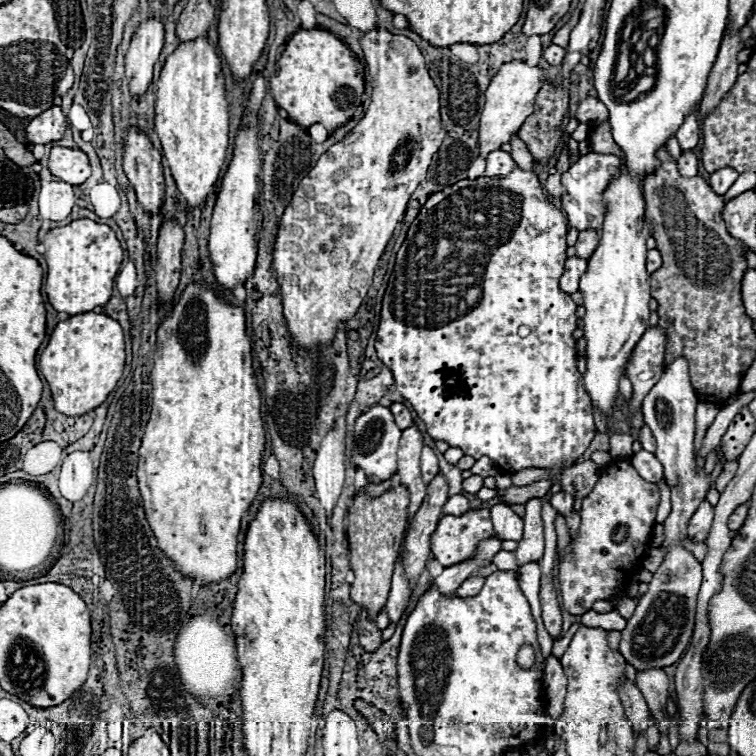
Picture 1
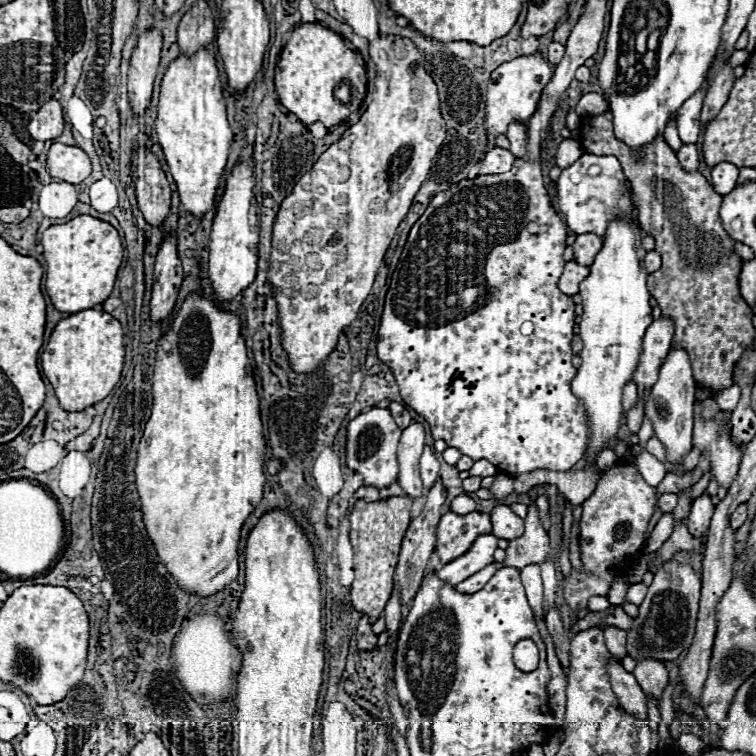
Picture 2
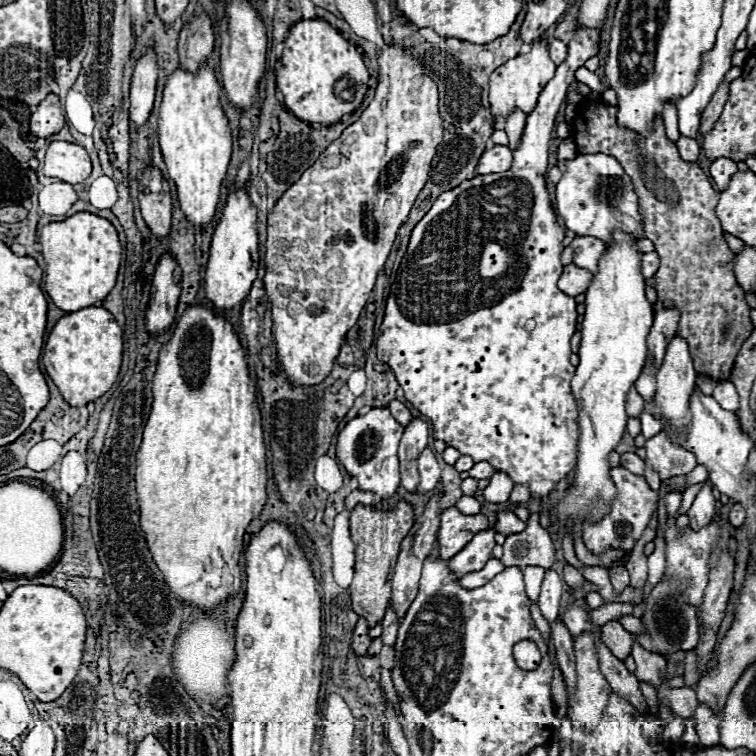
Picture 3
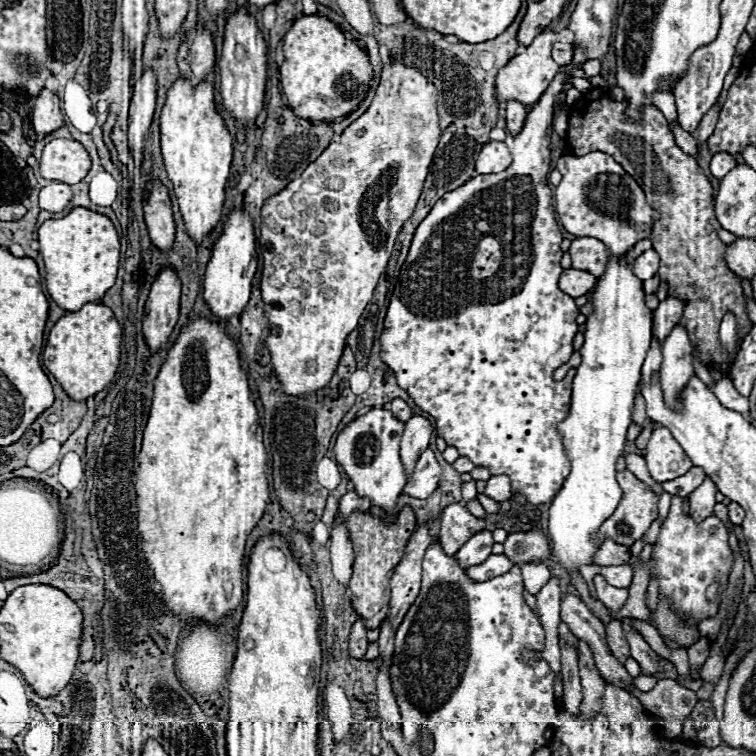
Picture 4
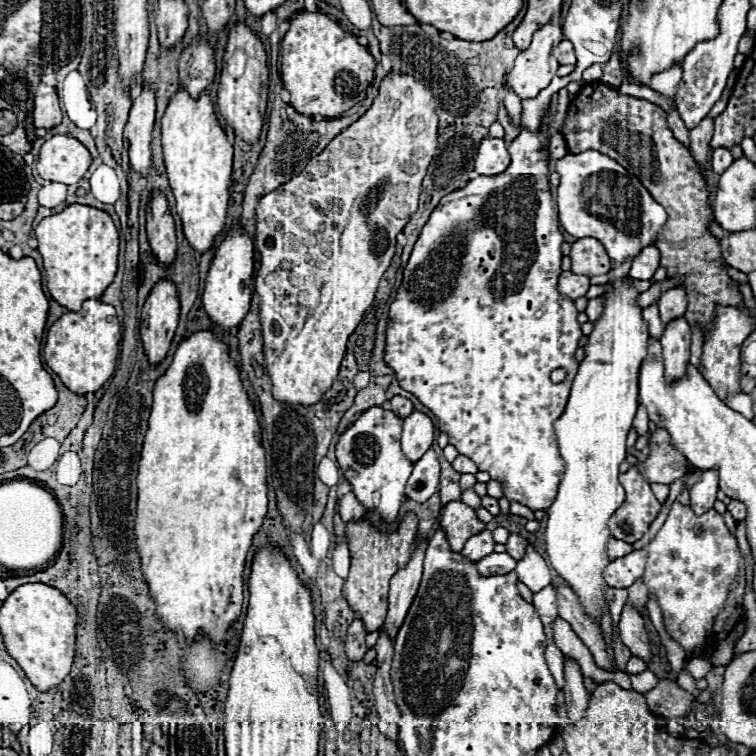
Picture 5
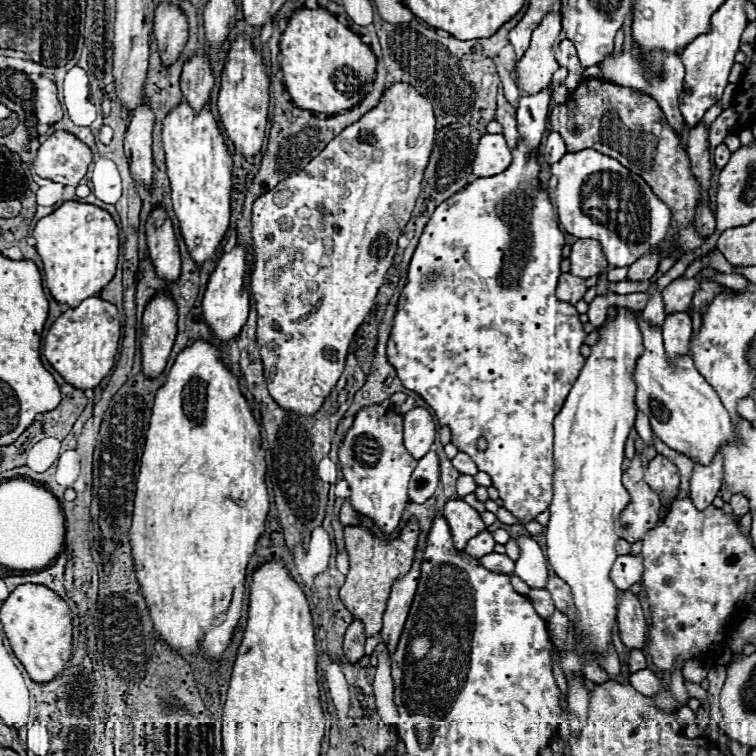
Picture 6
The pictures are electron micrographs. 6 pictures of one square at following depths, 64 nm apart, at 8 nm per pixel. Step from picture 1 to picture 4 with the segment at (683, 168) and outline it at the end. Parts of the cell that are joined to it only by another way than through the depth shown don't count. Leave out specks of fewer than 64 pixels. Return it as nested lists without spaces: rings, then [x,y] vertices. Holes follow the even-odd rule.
[[[676,124],[676,128],[674,128],[674,138],[676,138],[676,144],[680,146],[680,150],[682,150],[684,154],[688,154],[688,156],[696,156],[696,154],[698,154],[698,146],[696,146],[692,134],[684,132],[684,130],[680,128],[680,124]]]

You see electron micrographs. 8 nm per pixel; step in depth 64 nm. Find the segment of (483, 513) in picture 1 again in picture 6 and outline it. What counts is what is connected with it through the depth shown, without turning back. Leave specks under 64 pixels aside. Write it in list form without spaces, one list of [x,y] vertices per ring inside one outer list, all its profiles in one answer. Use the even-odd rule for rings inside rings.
[[[448,500],[442,508],[442,516],[450,526],[452,540],[458,550],[464,550],[466,542],[474,538],[474,534],[486,530],[486,524],[480,520],[480,514],[464,500]]]

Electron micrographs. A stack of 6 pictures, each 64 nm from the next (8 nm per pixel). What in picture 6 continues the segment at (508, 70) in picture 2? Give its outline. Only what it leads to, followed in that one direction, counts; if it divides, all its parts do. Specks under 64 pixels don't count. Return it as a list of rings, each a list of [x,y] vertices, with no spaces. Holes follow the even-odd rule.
[[[552,10],[532,32],[530,48],[516,64],[514,82],[518,90],[530,96],[546,88],[552,82],[552,74],[560,68],[552,52],[552,46],[564,38],[560,20],[562,20],[560,12]]]

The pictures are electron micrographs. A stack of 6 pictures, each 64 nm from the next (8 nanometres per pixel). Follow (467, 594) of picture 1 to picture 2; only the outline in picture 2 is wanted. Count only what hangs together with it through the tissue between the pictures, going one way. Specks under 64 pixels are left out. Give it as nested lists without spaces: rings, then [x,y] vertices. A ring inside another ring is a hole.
[[[490,564],[490,566],[482,568],[480,572],[472,574],[470,578],[466,578],[464,582],[460,582],[460,584],[456,586],[456,590],[462,590],[462,594],[474,594],[474,592],[478,592],[478,590],[484,588],[484,584],[494,576],[494,572],[496,572],[496,566]]]

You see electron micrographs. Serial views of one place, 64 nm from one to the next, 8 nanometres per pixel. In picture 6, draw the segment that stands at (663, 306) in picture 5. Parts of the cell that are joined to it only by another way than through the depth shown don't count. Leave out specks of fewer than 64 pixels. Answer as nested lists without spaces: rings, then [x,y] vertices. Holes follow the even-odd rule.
[[[676,278],[670,286],[662,290],[662,300],[664,300],[664,312],[674,314],[688,310],[690,300],[694,292],[698,290],[698,280],[696,278]]]

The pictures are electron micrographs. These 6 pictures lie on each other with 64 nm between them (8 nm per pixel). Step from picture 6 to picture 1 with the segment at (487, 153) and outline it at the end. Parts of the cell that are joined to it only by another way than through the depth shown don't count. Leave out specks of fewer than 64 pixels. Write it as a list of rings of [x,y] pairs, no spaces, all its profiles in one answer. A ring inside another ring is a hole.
[[[494,150],[488,154],[486,158],[486,170],[484,170],[484,176],[506,176],[510,174],[512,170],[516,168],[512,156],[504,150]]]

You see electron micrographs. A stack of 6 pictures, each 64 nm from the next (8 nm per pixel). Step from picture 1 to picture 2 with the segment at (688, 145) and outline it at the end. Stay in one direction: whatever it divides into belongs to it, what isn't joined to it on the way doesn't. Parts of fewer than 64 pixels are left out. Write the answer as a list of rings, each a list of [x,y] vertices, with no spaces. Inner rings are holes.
[[[706,84],[690,98],[684,102],[682,110],[680,110],[680,118],[678,118],[678,134],[680,140],[684,144],[696,144],[698,134],[700,134],[700,108],[702,108],[702,100],[704,100],[704,92],[706,92]]]

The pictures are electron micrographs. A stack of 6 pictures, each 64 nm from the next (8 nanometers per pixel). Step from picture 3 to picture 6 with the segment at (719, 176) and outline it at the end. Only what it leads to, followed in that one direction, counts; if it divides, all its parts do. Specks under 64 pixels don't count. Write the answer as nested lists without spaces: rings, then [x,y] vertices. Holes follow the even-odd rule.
[[[720,144],[720,146],[716,146],[716,150],[714,150],[714,164],[716,164],[716,168],[718,170],[722,170],[722,166],[726,166],[726,162],[730,160],[730,150],[724,146],[724,144]]]

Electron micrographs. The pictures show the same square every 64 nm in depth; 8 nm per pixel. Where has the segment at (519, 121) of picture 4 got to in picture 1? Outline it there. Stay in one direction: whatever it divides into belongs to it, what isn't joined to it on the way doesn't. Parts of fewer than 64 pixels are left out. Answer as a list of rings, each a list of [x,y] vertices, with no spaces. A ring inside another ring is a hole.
[[[516,134],[512,136],[510,144],[512,144],[512,158],[514,158],[514,162],[518,164],[518,168],[520,168],[520,170],[534,170],[534,160],[532,160],[526,144],[524,144]]]

